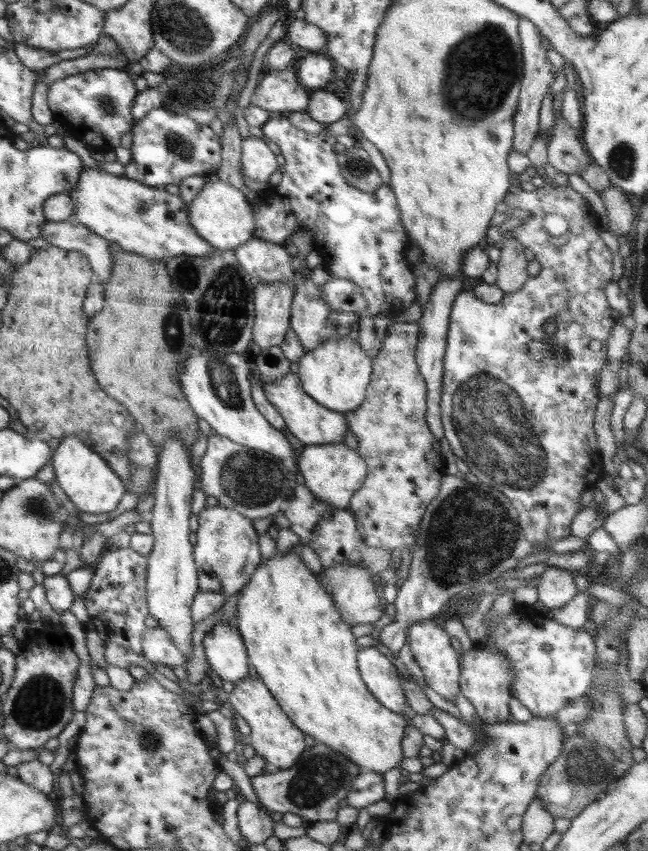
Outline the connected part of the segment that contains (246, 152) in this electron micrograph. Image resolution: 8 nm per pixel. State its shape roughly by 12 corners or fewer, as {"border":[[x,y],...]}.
{"border":[[266,140],[241,142],[242,175],[269,181],[279,171]]}

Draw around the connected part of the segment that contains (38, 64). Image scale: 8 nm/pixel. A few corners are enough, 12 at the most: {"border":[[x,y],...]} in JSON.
{"border":[[17,44],[14,51],[38,72],[91,54],[94,45],[49,51]]}

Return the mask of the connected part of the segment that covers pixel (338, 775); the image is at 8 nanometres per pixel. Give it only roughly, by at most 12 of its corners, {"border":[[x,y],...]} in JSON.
{"border":[[318,742],[253,776],[264,809],[335,820],[360,773]]}

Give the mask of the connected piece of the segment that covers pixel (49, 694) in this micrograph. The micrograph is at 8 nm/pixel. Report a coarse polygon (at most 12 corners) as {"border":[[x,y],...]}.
{"border":[[38,638],[16,656],[2,734],[38,748],[72,720],[80,660]]}

